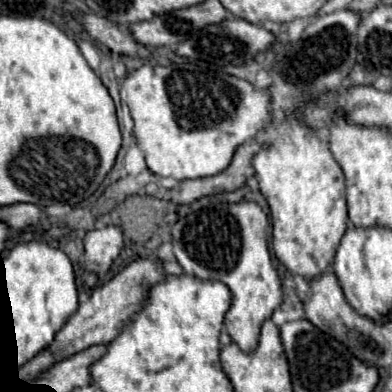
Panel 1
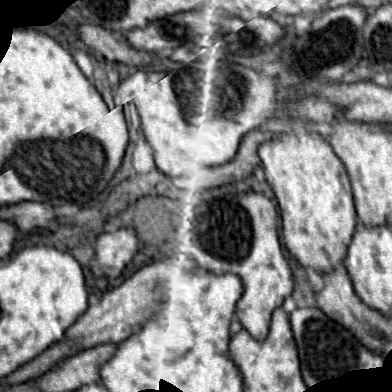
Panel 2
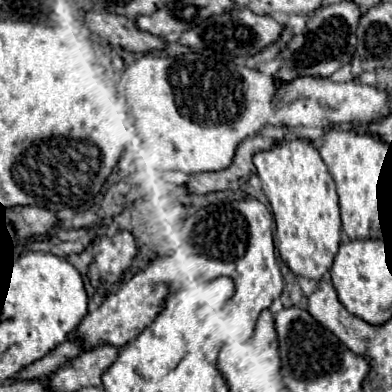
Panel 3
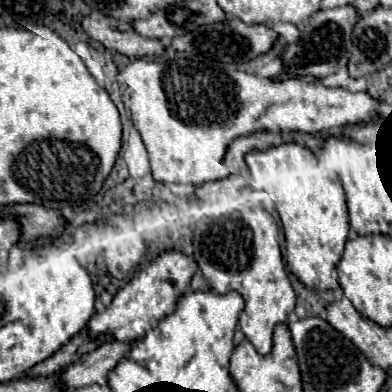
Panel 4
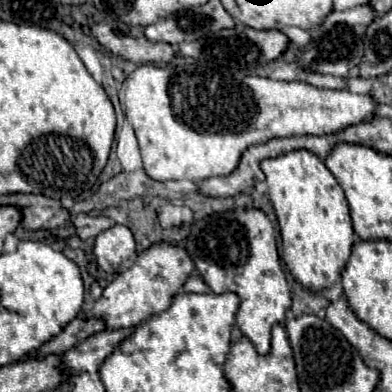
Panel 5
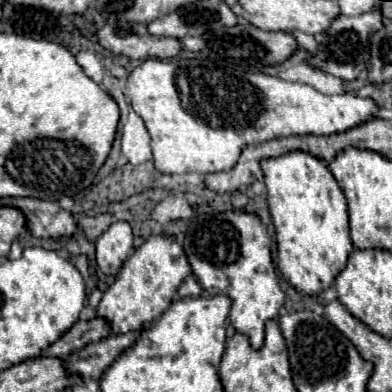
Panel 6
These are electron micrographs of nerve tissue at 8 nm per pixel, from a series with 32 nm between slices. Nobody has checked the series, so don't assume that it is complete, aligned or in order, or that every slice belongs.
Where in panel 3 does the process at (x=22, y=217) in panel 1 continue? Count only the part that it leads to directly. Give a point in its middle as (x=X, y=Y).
(x=31, y=222)

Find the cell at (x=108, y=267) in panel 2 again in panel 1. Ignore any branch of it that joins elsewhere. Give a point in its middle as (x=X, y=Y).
(x=102, y=245)

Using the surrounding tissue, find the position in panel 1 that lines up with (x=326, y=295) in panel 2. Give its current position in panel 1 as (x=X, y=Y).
(x=316, y=305)

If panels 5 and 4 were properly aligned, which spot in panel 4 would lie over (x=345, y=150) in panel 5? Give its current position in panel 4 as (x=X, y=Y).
(x=341, y=150)

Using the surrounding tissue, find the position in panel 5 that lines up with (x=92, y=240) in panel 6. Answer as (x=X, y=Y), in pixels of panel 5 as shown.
(x=92, y=239)

